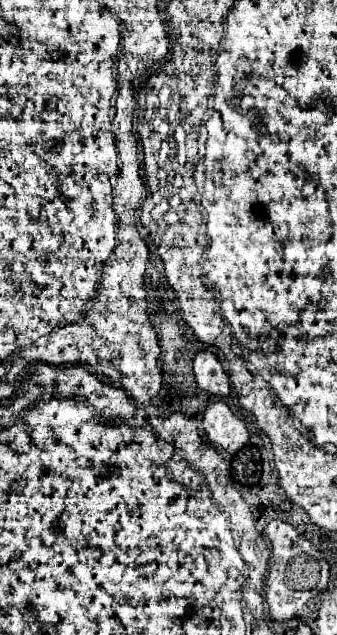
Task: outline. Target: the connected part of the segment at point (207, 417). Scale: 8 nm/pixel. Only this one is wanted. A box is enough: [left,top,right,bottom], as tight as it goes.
[204,401,250,453]

